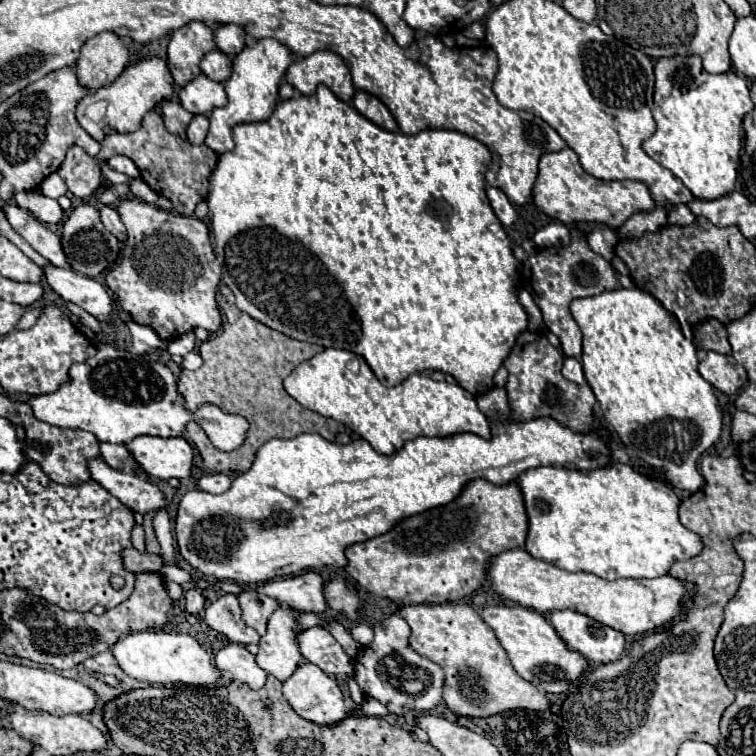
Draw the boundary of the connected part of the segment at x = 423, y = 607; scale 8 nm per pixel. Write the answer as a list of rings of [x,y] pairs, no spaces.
[[[409,604],[397,610],[407,624],[411,626],[411,638],[409,644],[413,650],[429,656],[435,664],[439,664],[445,672],[445,686],[443,686],[443,702],[447,708],[455,714],[461,716],[471,716],[471,718],[487,718],[495,716],[507,710],[547,710],[551,706],[549,698],[545,692],[539,692],[531,682],[521,678],[515,668],[511,666],[507,652],[501,648],[499,640],[495,638],[495,632],[481,620],[475,608],[469,604]]]

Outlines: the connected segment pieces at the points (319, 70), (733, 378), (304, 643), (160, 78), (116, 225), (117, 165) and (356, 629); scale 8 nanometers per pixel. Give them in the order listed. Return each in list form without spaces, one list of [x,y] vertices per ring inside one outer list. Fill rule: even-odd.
[[[327,50],[297,58],[287,70],[287,82],[305,96],[313,94],[319,84],[325,84],[337,98],[345,102],[351,102],[355,94],[347,64],[339,54]]]
[[[707,352],[707,358],[703,358],[699,362],[699,374],[709,384],[713,384],[717,390],[721,390],[723,394],[737,394],[747,384],[747,370],[733,356],[725,356],[725,354],[719,354],[719,352]]]
[[[309,628],[299,636],[301,654],[309,662],[317,664],[329,676],[351,676],[353,660],[345,652],[345,648],[325,630],[325,628]]]
[[[157,56],[143,58],[143,60],[139,60],[137,64],[127,66],[115,82],[111,82],[111,84],[103,86],[103,88],[91,92],[89,96],[85,96],[85,98],[77,104],[77,120],[79,120],[79,124],[87,130],[85,108],[87,108],[89,104],[101,100],[101,98],[107,98],[107,100],[109,100],[109,106],[107,106],[105,118],[101,120],[101,124],[99,124],[97,128],[101,128],[103,134],[107,134],[107,132],[111,132],[111,130],[117,130],[117,132],[133,132],[133,130],[137,130],[137,128],[141,126],[141,120],[143,120],[143,116],[145,116],[149,110],[153,110],[155,106],[159,106],[163,100],[167,100],[167,98],[173,96],[173,94],[175,94],[175,84],[173,84],[173,76],[171,76],[171,70],[169,70],[167,62],[161,60],[161,58],[157,58]]]
[[[101,206],[101,222],[103,226],[117,236],[117,240],[127,240],[127,228],[121,222],[121,216],[117,212],[117,208],[111,206]]]
[[[113,156],[113,158],[109,158],[109,160],[107,160],[107,164],[109,164],[109,168],[111,168],[111,170],[123,172],[123,174],[127,174],[127,176],[131,176],[131,178],[137,178],[137,176],[139,176],[137,166],[135,166],[135,164],[133,164],[133,160],[131,160],[131,158],[127,158],[127,156]]]
[[[353,622],[353,626],[351,626],[351,636],[353,636],[353,640],[357,640],[359,644],[369,644],[369,640],[373,640],[373,630],[367,626],[367,624],[363,624],[363,622]]]

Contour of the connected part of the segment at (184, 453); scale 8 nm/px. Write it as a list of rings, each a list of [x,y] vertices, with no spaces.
[[[137,436],[127,444],[133,452],[133,458],[139,462],[141,470],[153,478],[189,478],[193,470],[193,446],[177,438],[159,438],[159,436]]]

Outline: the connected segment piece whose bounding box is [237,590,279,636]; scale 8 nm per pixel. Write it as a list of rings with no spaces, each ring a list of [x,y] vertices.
[[[251,590],[241,592],[237,598],[241,604],[243,620],[263,636],[267,630],[267,620],[279,608],[279,602],[267,594],[259,594],[259,592],[251,592]]]

